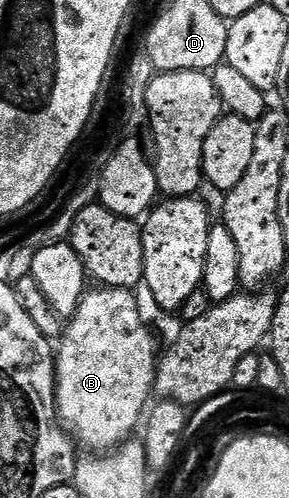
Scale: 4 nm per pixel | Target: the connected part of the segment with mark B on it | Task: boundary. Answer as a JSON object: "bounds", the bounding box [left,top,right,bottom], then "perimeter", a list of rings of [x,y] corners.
{"bounds":[55,289,157,452],"perimeter":[[[88,289],[57,342],[55,399],[59,405],[59,421],[80,447],[88,446],[93,450],[91,452],[111,452],[122,446],[136,433],[153,398],[157,365],[155,338],[143,323],[143,314],[135,296],[130,290]]]}

